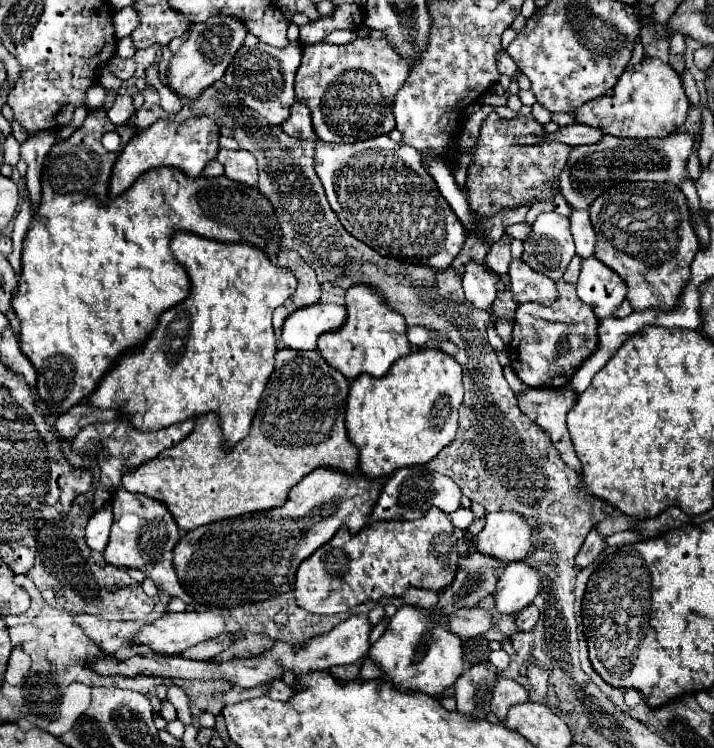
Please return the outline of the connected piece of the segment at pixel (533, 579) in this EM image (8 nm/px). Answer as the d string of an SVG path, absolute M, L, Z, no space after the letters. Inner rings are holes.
M526 561L508 563L504 573L500 575L500 583L496 589L494 609L498 613L514 615L534 601L540 591L544 573Z

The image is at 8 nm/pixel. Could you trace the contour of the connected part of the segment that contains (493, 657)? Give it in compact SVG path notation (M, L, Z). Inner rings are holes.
M504 649L492 651L492 653L490 653L490 663L494 663L494 667L496 667L498 671L504 671L504 669L508 667L508 663L510 663L510 655L508 655Z

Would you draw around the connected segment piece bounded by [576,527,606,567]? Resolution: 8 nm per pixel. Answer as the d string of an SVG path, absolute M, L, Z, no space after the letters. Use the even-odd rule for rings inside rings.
M594 527L588 533L588 537L586 537L586 541L584 541L582 549L580 549L580 553L576 555L576 565L578 567L588 567L590 563L596 561L596 557L604 551L604 547L606 547L606 537L602 537L598 533L598 529Z

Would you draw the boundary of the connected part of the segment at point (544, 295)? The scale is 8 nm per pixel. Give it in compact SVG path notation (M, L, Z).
M518 259L510 263L508 275L510 275L510 291L514 293L516 303L534 301L540 305L550 305L558 297L558 287L552 279L536 273Z

